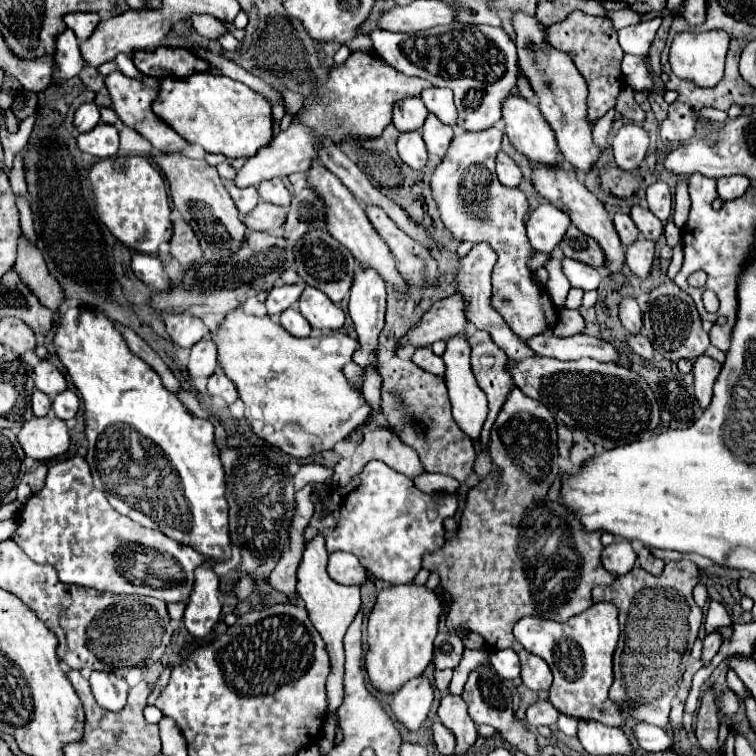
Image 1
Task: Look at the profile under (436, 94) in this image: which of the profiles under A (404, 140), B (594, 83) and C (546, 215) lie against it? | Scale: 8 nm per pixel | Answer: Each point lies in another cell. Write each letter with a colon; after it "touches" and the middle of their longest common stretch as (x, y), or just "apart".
A: apart
B: apart
C: apart

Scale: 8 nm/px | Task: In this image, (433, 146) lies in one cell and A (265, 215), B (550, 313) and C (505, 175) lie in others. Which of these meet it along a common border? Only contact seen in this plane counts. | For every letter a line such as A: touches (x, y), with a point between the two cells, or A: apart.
A: apart
B: touches (450, 142)
C: apart

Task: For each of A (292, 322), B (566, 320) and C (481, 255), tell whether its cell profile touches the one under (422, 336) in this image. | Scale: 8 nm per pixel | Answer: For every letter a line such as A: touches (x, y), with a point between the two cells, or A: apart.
A: apart
B: apart
C: touches (463, 309)

